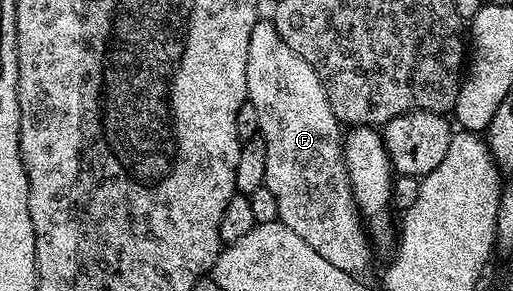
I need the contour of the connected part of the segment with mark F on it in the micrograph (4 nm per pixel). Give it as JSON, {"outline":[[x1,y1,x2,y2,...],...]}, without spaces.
{"outline":[[259,18,252,26,252,36,248,38,246,98,252,106,256,106,258,136,266,147,264,150,264,178,266,179,264,187,272,190,272,195,276,198,278,219,281,220,284,226,288,226,288,230,292,230,297,236,304,238,304,242,308,242,308,246,312,246,312,250,316,250,316,254,321,254,327,262,332,262,332,266,337,266,339,270,344,270,345,272,362,274,362,271,370,264,370,244,372,245,372,240,368,235,367,229,364,227,364,221,358,211,358,203,355,202,354,195,350,189,350,179,346,173,343,129,340,127,340,121,332,114,332,106,328,102,328,94,324,90,324,86,320,82,316,70,312,70,312,66,308,66,308,62,304,62,304,58,300,58,300,54,296,54,296,50,292,50,292,46,288,46,288,42,284,42,284,38,280,38,273,19,270,18]]}

